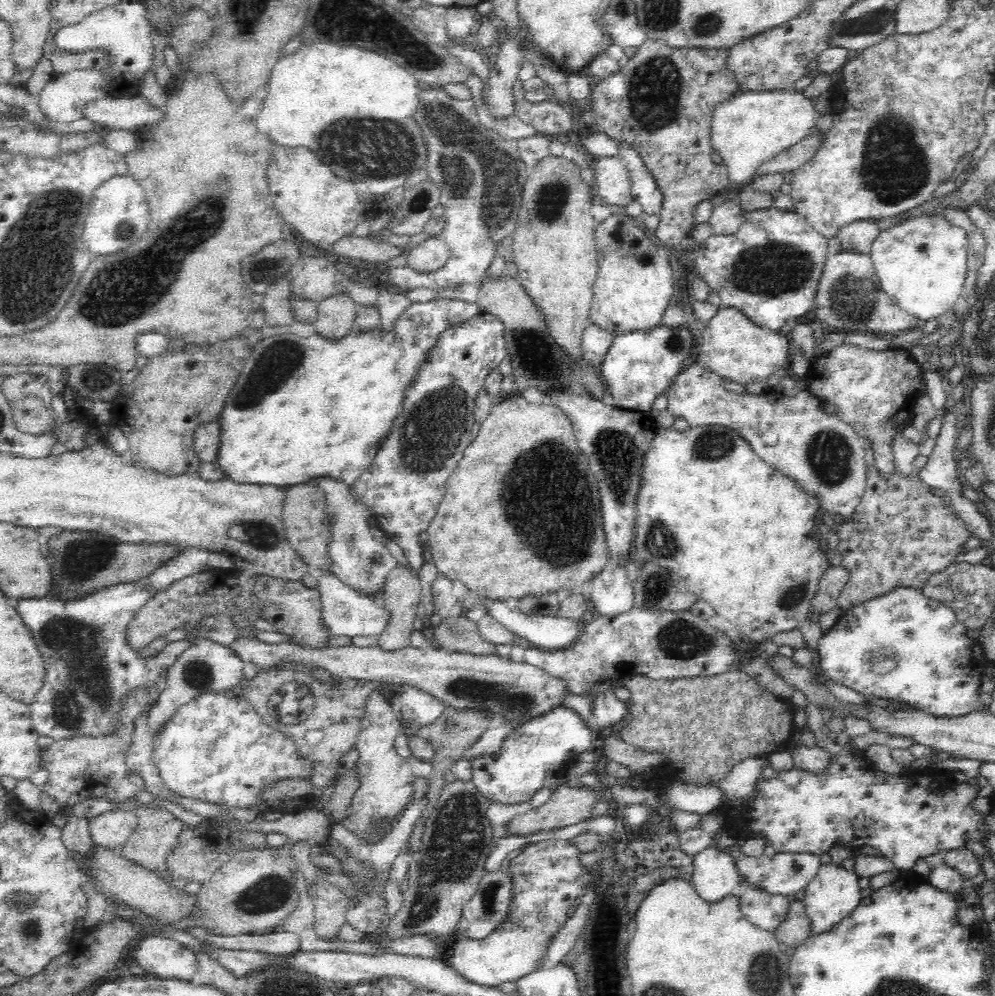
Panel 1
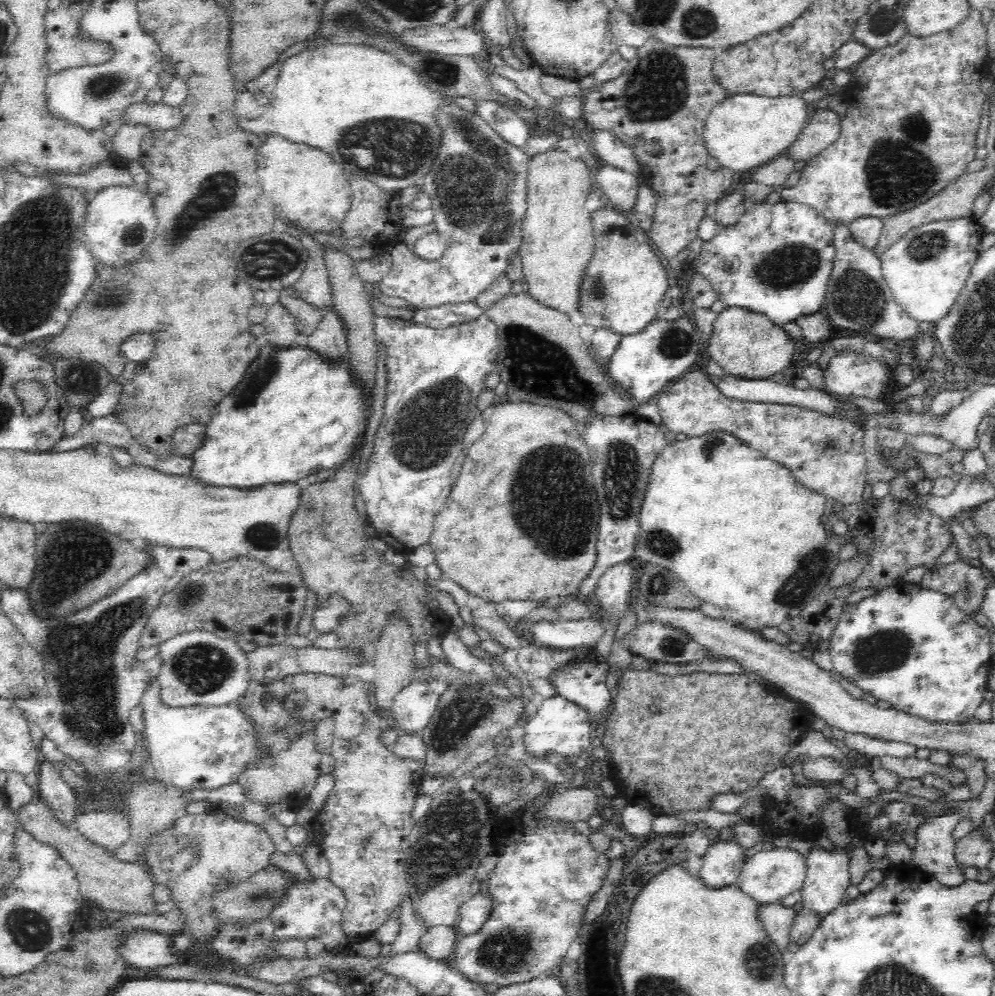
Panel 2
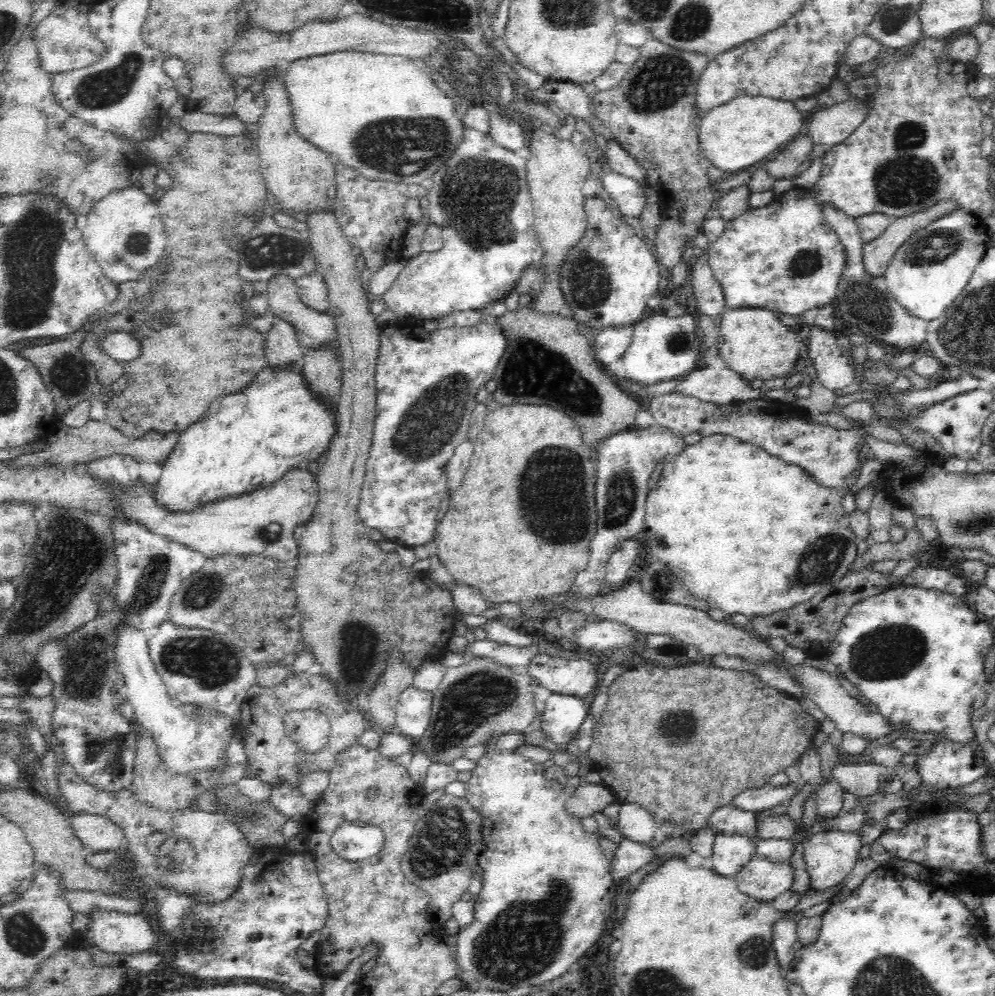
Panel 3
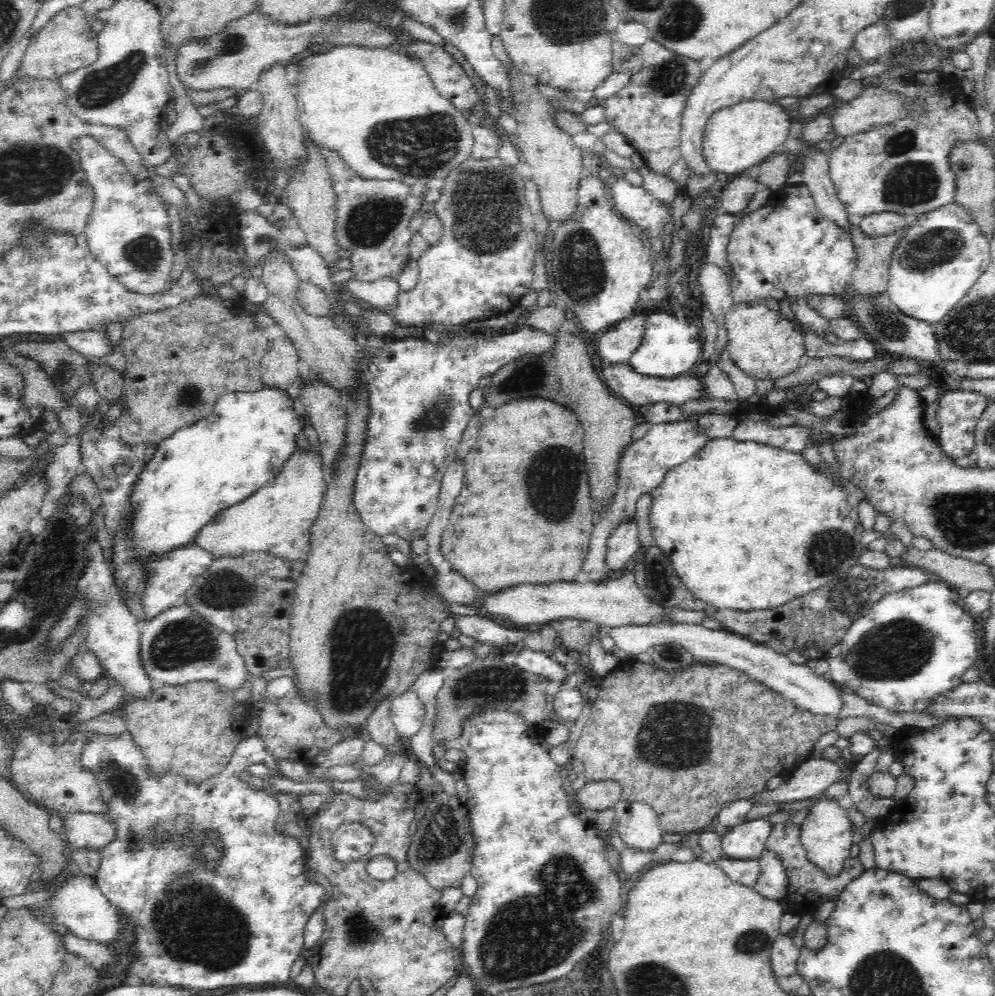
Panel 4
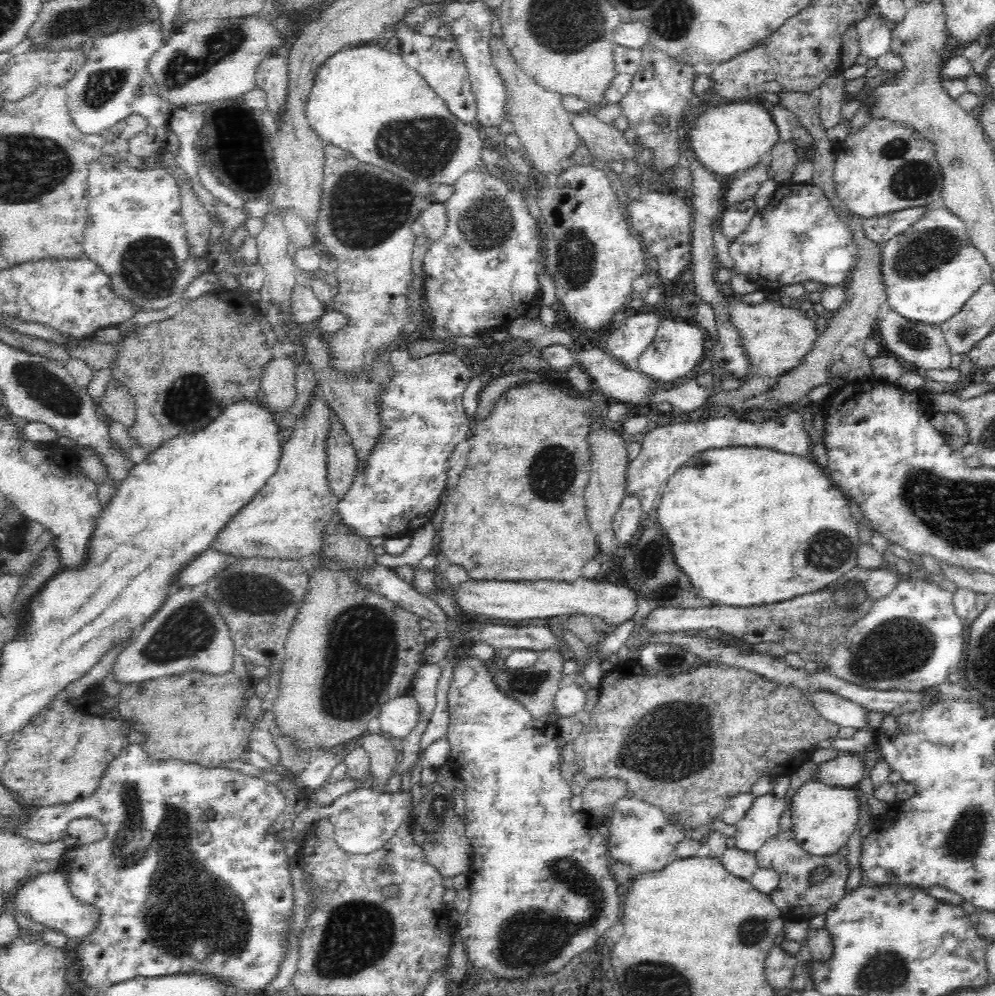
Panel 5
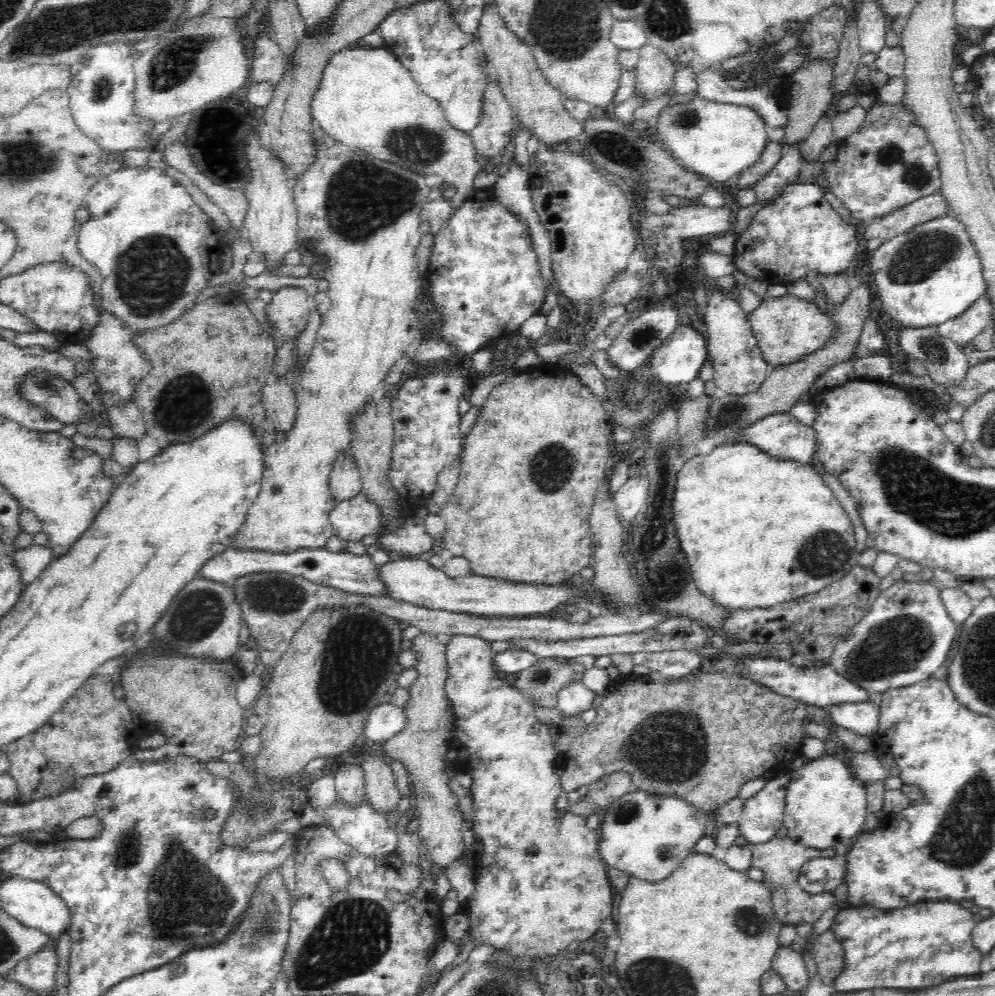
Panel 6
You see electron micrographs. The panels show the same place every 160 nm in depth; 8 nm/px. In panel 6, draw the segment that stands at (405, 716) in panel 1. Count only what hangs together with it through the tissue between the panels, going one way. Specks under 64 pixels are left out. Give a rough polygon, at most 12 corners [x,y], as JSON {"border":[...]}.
{"border":[[388,701],[370,712],[364,736],[377,744],[408,724],[406,706]]}

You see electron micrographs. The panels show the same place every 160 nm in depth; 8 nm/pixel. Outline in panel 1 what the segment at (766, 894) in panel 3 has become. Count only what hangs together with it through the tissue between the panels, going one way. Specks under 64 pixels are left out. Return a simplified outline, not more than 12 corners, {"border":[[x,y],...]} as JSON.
{"border":[[723,848],[739,875],[770,894],[794,894],[820,870],[808,853],[746,856]]}

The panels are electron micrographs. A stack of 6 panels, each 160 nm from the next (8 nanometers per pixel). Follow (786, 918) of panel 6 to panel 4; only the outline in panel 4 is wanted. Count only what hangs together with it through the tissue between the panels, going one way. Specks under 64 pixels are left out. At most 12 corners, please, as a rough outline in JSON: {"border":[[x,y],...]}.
{"border":[[772,824],[765,848],[778,853],[791,911],[815,912],[865,871],[849,857],[836,878],[807,859],[801,825]]}

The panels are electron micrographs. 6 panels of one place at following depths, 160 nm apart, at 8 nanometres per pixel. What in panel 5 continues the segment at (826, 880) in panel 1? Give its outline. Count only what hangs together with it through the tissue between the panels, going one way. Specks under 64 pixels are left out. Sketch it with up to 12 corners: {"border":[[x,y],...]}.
{"border":[[805,782],[792,830],[812,856],[832,856],[858,827],[852,788]]}

